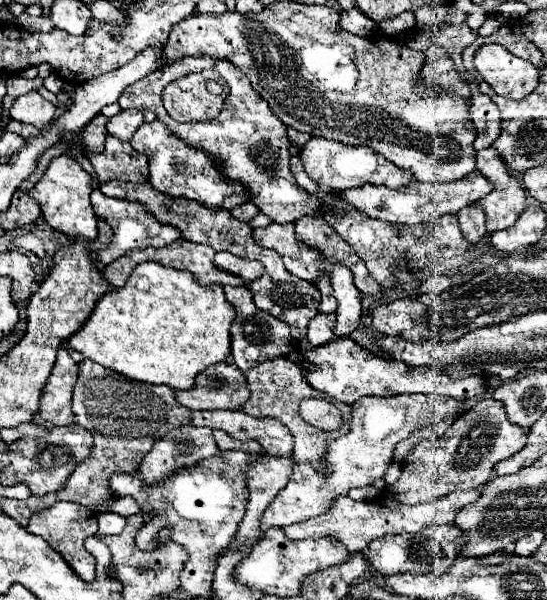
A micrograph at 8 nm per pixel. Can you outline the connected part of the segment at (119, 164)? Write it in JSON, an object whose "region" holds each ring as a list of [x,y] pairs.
{"region":[[[106,137],[106,149],[100,155],[88,157],[100,183],[106,181],[132,181],[146,183],[148,181],[148,161],[146,155],[134,151],[130,143],[118,141],[116,137]]]}

